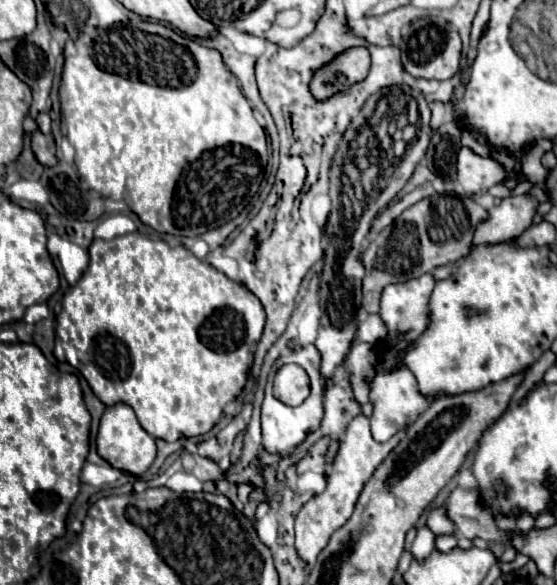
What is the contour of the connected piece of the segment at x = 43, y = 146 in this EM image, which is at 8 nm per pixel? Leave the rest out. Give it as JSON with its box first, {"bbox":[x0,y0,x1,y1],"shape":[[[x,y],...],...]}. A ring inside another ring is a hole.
{"bbox":[31,130,57,166],"shape":[[[39,130],[31,136],[31,150],[35,154],[35,158],[43,164],[43,166],[55,166],[57,158],[55,158],[55,142],[51,136],[41,134]]]}

